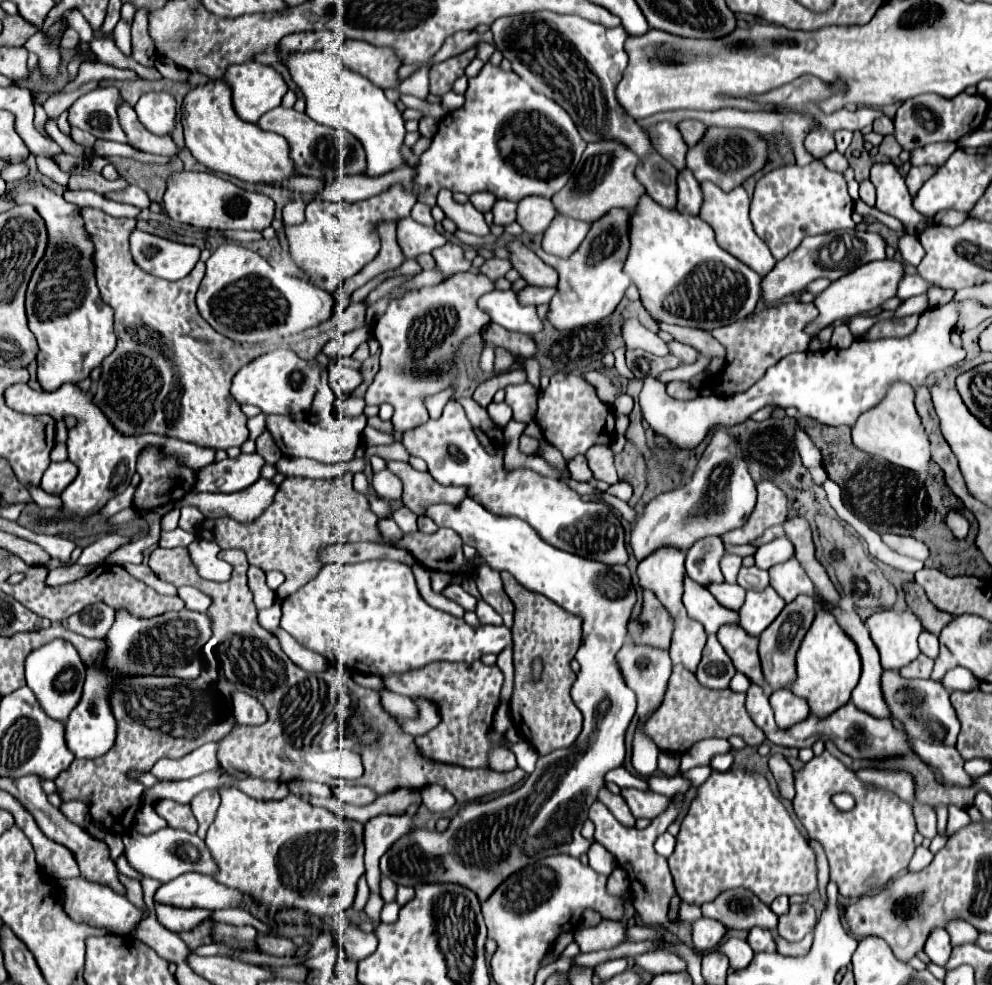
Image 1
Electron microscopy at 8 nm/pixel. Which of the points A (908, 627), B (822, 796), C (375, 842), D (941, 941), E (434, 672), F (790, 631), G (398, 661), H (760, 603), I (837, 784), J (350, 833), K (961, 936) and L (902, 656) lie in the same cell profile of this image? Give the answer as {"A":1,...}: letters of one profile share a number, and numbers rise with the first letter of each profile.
{"A":1,"B":2,"C":3,"D":4,"E":5,"F":6,"G":7,"H":8,"I":2,"J":9,"K":10,"L":1}

